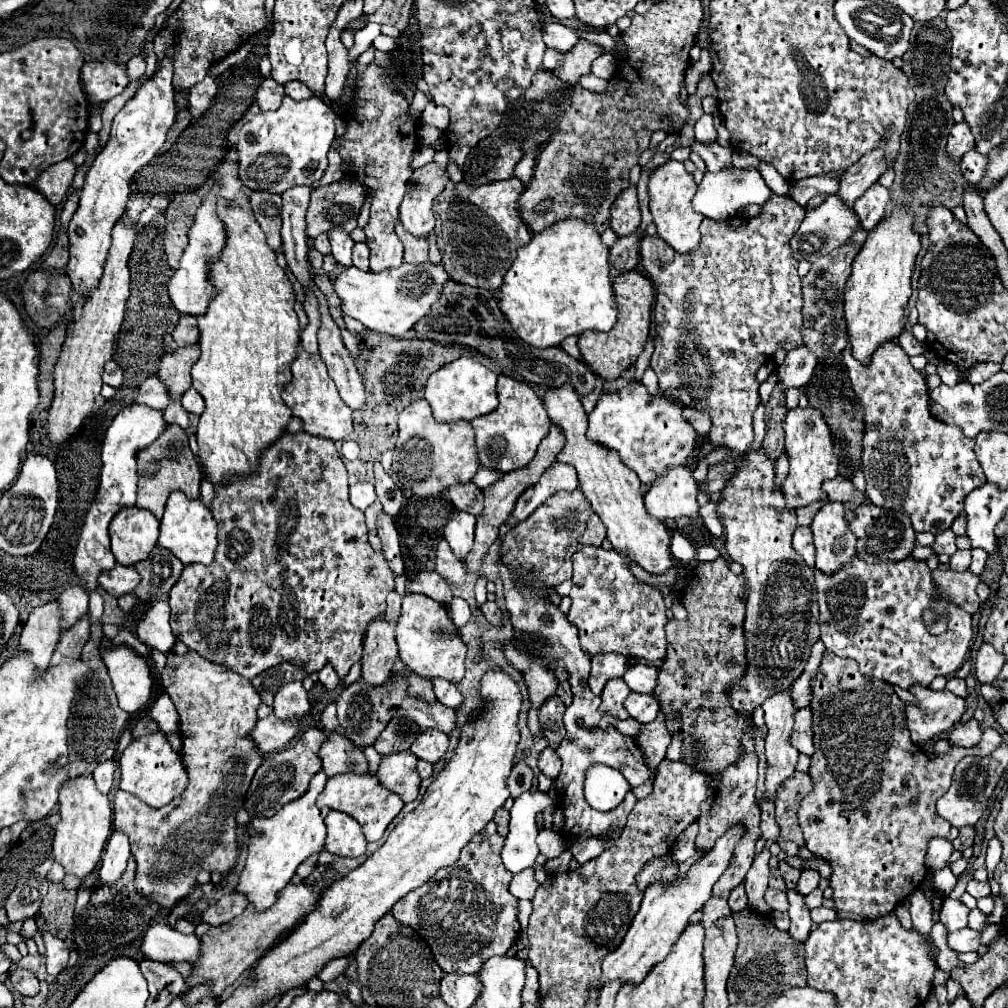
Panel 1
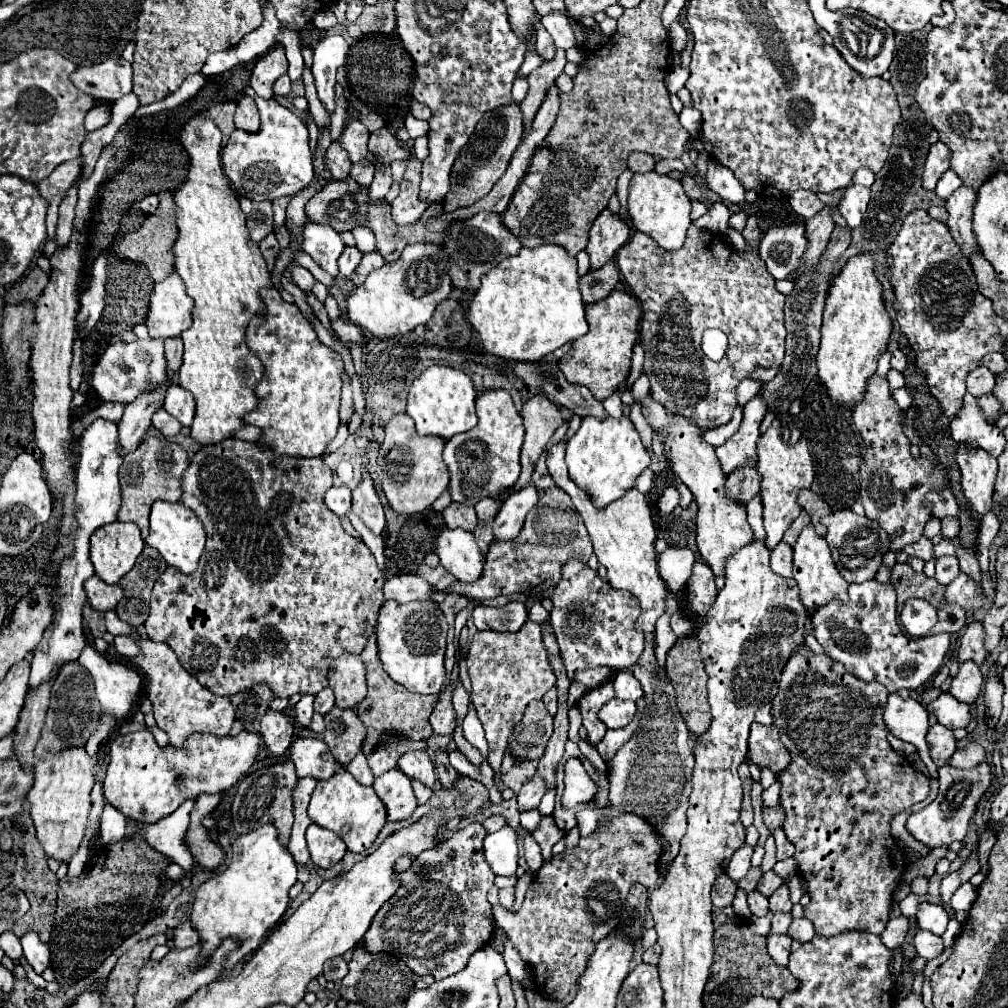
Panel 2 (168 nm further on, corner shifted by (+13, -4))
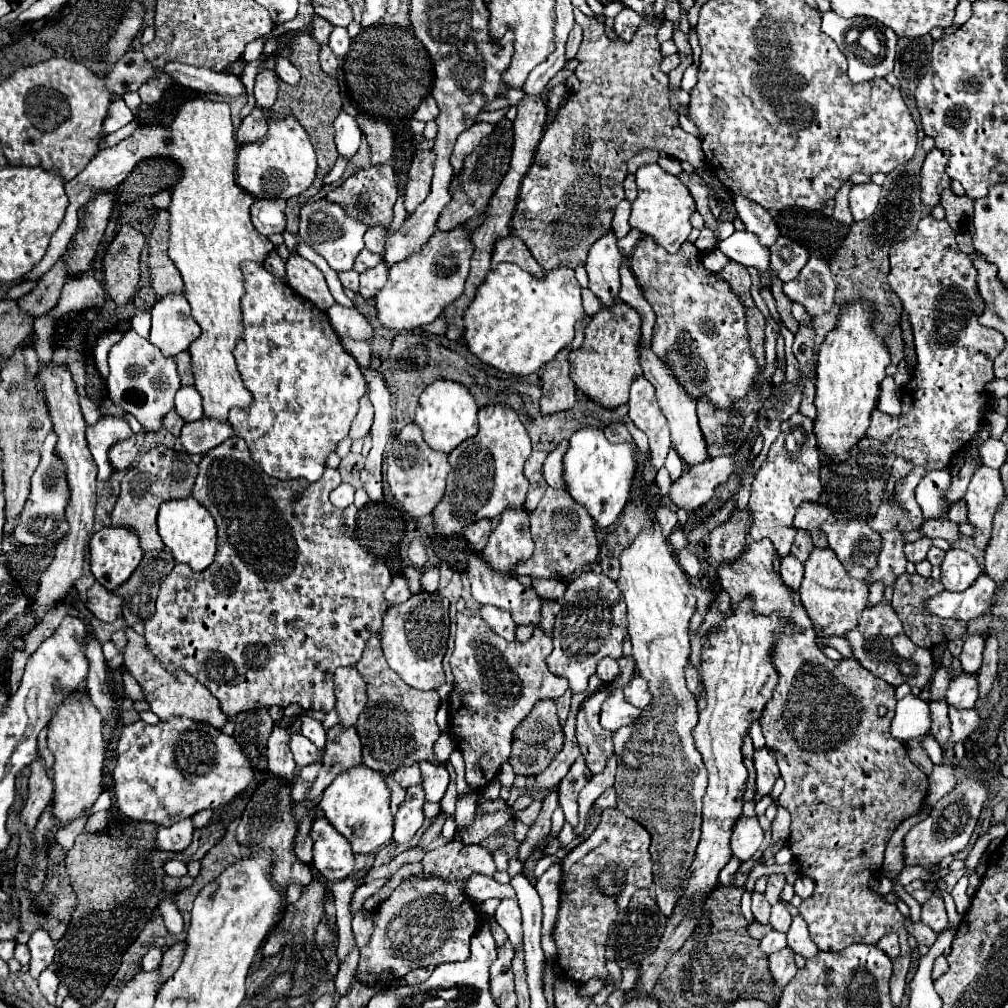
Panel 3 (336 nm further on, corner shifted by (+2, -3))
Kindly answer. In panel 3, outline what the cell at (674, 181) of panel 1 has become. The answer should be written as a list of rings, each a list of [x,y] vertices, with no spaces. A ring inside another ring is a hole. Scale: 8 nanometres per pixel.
[[[656,163],[642,165],[636,171],[636,185],[638,185],[638,197],[632,201],[630,225],[634,229],[638,229],[640,233],[650,235],[668,253],[676,253],[680,249],[680,245],[688,239],[690,231],[692,231],[690,215],[696,211],[692,195],[688,193],[684,183],[676,175],[666,173]]]

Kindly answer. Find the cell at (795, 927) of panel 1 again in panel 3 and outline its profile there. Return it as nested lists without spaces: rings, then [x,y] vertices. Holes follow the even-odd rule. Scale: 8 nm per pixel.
[[[784,947],[782,951],[774,953],[768,957],[768,971],[772,975],[772,985],[774,985],[774,995],[776,995],[776,1005],[778,1005],[778,999],[782,995],[782,989],[790,983],[790,979],[794,977],[796,973],[796,965],[794,965],[794,953]]]

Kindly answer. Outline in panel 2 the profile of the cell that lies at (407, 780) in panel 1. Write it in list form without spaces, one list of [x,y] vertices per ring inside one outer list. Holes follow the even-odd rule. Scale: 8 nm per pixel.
[[[395,768],[387,774],[381,774],[373,782],[373,790],[387,806],[387,820],[405,820],[417,808],[417,800],[411,788],[411,780],[403,774],[403,770]]]

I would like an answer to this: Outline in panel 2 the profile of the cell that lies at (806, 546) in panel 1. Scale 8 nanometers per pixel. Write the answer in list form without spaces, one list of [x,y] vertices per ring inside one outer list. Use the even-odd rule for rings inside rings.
[[[779,542],[771,554],[771,568],[783,578],[791,578],[791,560],[793,548],[787,542]]]

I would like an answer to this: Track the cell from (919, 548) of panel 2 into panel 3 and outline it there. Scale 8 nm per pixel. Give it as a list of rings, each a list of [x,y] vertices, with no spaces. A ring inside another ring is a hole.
[[[922,537],[922,539],[914,541],[914,543],[904,545],[904,557],[906,557],[908,561],[912,561],[912,563],[918,563],[918,561],[926,559],[926,553],[928,553],[930,547],[932,547],[932,539]]]

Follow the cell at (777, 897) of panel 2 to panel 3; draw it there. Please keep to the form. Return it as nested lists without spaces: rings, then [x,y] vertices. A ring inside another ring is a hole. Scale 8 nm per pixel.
[[[776,903],[776,905],[772,907],[772,915],[770,915],[770,925],[772,925],[772,929],[786,933],[786,931],[790,929],[790,921],[792,921],[792,915],[788,913],[788,909],[786,909],[782,903]]]

